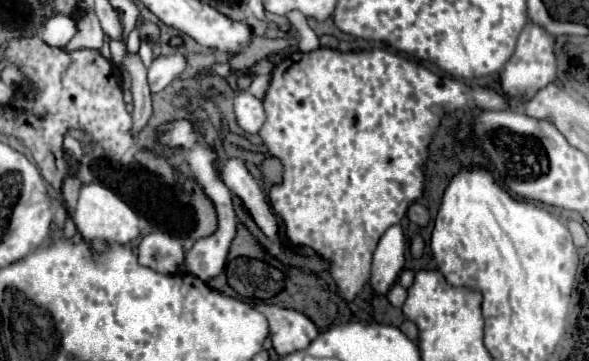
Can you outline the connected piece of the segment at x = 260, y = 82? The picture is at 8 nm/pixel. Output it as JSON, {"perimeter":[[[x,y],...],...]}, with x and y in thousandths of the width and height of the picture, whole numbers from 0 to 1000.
{"perimeter":[[[433,211],[419,255],[430,260],[430,266],[436,266],[436,271],[447,271],[450,266],[450,249],[457,238],[457,222],[460,222],[460,211]]]}

